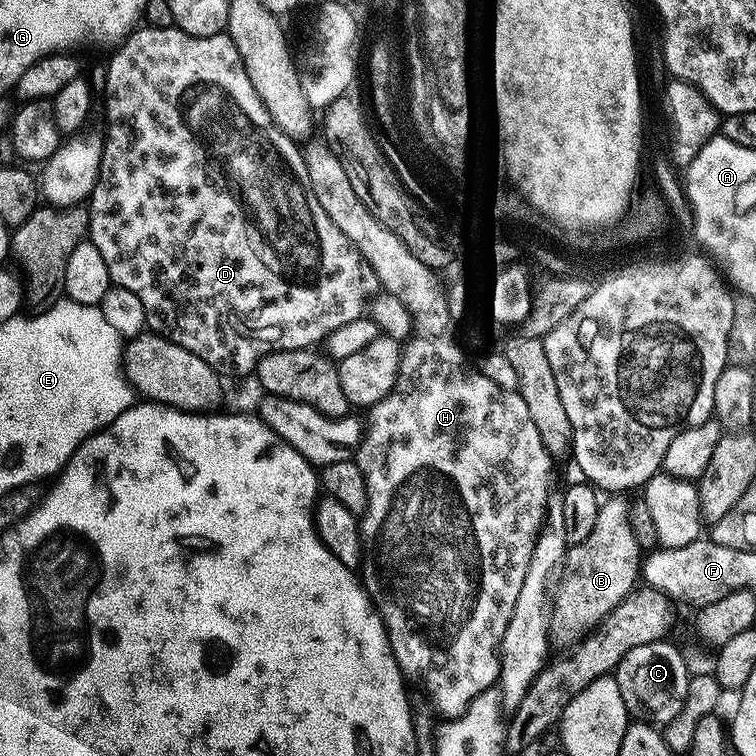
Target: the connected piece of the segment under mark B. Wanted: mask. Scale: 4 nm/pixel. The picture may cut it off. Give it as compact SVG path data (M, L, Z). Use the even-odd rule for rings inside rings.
M609 495L601 503L598 510L598 522L590 532L590 538L571 545L568 557L564 559L564 574L556 585L552 602L552 614L548 625L548 635L551 643L571 646L584 639L588 633L593 632L608 615L637 587L642 576L642 549L631 529L630 504L623 495Z

